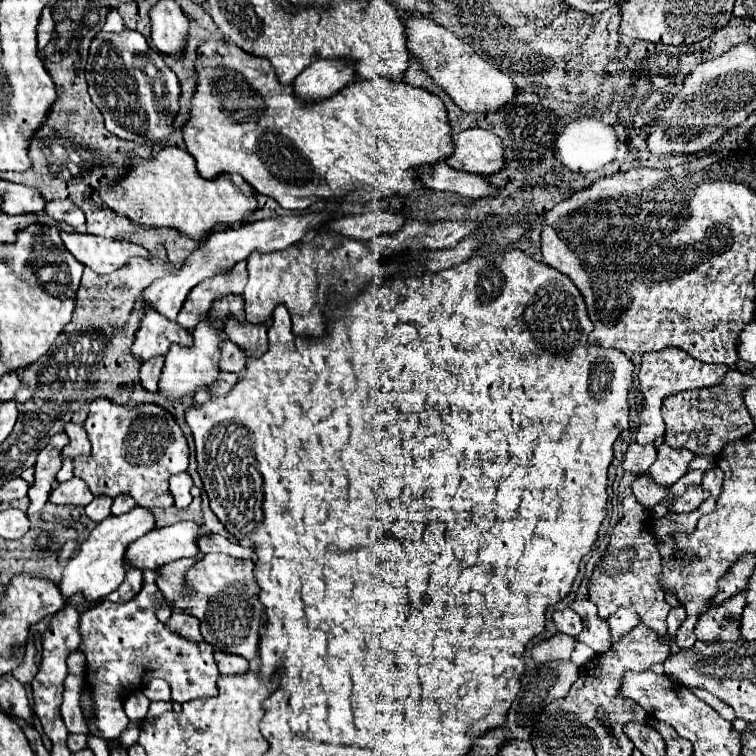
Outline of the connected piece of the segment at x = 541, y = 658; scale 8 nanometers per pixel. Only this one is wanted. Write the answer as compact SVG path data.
M555 633L551 639L541 641L535 649L533 649L533 659L539 663L547 663L547 661L557 661L557 659L569 659L573 649L575 649L577 639L569 637L565 633Z

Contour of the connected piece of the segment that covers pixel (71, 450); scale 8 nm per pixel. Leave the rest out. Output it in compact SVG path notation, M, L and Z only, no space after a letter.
M67 423L65 433L69 435L69 445L63 449L63 459L67 457L77 457L77 455L89 455L91 443L87 439L87 431L81 425Z

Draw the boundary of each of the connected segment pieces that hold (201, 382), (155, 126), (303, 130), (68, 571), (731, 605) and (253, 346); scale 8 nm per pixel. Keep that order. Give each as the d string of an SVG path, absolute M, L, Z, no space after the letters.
M205 317L197 329L193 331L193 347L181 347L173 345L169 353L165 355L165 367L159 379L159 391L161 395L171 403L181 403L185 399L193 399L197 391L209 391L209 385L213 385L219 377L219 343L221 343L221 329L213 327L213 319Z
M123 29L121 33L95 35L87 57L85 79L91 101L103 113L109 133L125 141L147 145L153 153L167 145L173 133L173 119L179 113L181 85L177 75L163 63L163 57L147 45L141 33Z
M207 41L201 45L199 49L199 65L197 65L197 93L193 97L193 111L191 111L191 119L189 123L183 127L183 139L187 145L187 151L195 157L197 161L197 169L201 171L201 177L205 179L215 179L215 175L221 173L239 173L257 193L275 199L283 209L307 209L309 205L313 205L319 199L341 199L345 195L349 195L351 191L356 191L357 195L363 195L366 189L377 189L376 196L381 199L387 197L403 197L403 199L421 199L425 195L425 185L415 179L415 169L421 165L433 165L437 161L447 159L453 153L453 137L451 137L451 125L447 119L447 109L443 105L443 101L421 89L421 87L411 87L407 83L395 83L395 81L385 81L385 79L371 79L371 81L355 81L347 87L343 87L337 95L333 95L331 99L323 99L319 103L313 105L301 105L297 103L295 95L293 95L293 87L285 87L279 81L275 81L275 71L273 65L269 63L269 59L261 59L261 57L253 57L249 53L245 53L243 49L237 49L233 43L229 41Z
M135 507L125 515L119 517L109 517L105 521L101 521L89 535L87 539L81 543L79 553L65 565L63 569L63 577L59 583L59 591L65 599L73 597L75 593L81 593L83 599L87 601L97 601L107 597L111 591L115 591L125 573L127 573L127 565L125 565L125 551L129 547L129 543L133 543L135 539L143 537L145 533L153 531L157 527L155 523L155 515L145 509L145 507Z
M745 589L733 599L725 599L725 603L717 607L709 607L697 621L695 635L699 641L737 641L741 639L741 611L745 607Z
M227 319L225 325L227 337L245 353L245 357L257 357L267 351L267 327L237 323L235 319Z

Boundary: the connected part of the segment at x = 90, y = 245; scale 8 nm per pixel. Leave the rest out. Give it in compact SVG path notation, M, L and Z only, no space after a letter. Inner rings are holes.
M63 233L61 239L67 247L67 251L81 261L85 267L93 269L95 273L113 273L115 269L123 267L129 263L133 257L145 257L149 259L149 251L131 243L131 241L121 241L121 239L105 239L89 233Z

